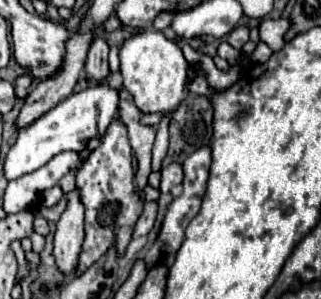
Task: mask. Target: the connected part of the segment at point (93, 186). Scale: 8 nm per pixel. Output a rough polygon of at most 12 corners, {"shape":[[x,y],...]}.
{"shape":[[114,119],[76,171],[86,207],[78,273],[114,243],[122,257],[142,201]]}

